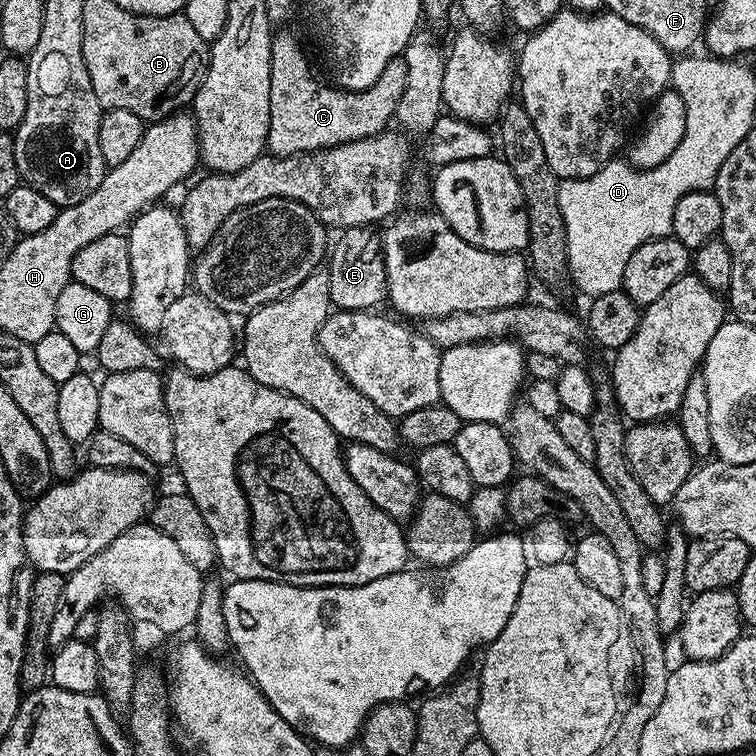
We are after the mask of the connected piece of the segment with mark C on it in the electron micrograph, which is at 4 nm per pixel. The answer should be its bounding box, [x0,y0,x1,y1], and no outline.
[267,31,406,156]

